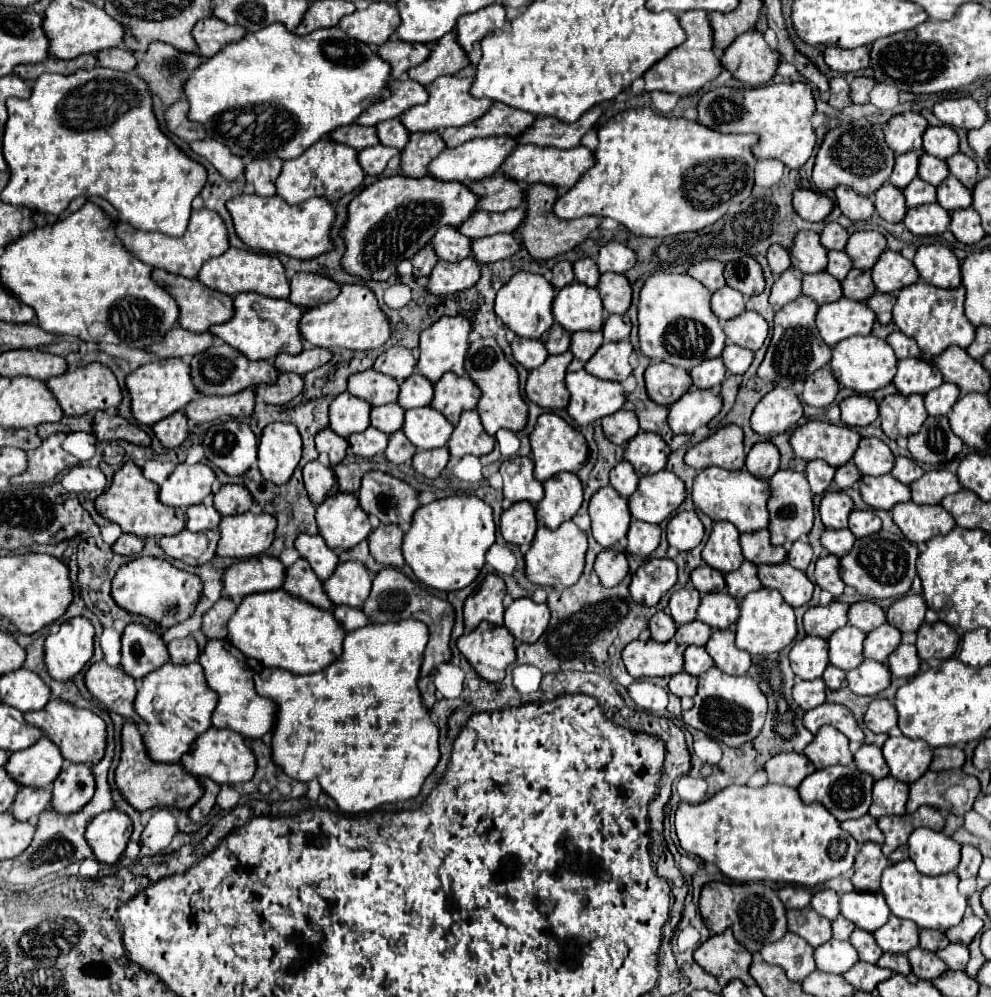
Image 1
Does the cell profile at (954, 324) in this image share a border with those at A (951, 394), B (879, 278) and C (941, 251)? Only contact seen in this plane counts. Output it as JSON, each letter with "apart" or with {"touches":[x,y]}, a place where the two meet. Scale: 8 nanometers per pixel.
{"A":"apart","B":{"touches":[907,286]},"C":{"touches":[939,286]}}

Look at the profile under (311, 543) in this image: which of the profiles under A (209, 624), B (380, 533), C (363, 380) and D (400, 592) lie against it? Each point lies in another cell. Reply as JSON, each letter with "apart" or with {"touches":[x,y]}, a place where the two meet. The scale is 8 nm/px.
{"A":"apart","B":"apart","C":"apart","D":"apart"}

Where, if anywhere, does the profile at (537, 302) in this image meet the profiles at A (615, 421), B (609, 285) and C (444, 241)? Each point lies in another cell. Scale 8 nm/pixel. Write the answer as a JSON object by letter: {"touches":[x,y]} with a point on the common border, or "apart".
{"A":"apart","B":"apart","C":"apart"}

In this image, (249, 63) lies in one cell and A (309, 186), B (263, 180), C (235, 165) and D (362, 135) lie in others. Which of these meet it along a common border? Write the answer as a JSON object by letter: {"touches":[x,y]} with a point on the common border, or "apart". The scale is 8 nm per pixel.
{"A":{"touches":[305,148]},"B":{"touches":[265,158]},"C":{"touches":[228,148]},"D":{"touches":[342,127]}}

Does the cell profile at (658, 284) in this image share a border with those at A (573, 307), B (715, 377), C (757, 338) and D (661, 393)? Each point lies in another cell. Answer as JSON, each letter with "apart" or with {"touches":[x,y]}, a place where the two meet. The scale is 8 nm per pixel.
{"A":"apart","B":{"touches":[704,360]},"C":{"touches":[724,333]},"D":{"touches":[671,365]}}

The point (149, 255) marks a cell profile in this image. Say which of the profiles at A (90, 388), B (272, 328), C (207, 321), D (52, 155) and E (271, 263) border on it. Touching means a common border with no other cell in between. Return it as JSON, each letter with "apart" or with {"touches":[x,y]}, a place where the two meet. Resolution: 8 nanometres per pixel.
{"A":"apart","B":"apart","C":{"touches":[175,273]},"D":{"touches":[157,230]},"E":{"touches":[212,258]}}

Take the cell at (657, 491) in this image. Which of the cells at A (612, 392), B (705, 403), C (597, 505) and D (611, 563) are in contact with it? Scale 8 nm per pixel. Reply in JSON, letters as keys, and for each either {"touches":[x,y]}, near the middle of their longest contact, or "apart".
{"A":"apart","B":"apart","C":{"touches":[628,509]},"D":"apart"}

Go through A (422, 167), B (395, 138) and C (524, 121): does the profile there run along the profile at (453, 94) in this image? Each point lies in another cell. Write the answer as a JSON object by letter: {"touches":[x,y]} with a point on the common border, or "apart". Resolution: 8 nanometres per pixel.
{"A":{"touches":[418,131]},"B":{"touches":[404,125]},"C":{"touches":[471,122]}}

